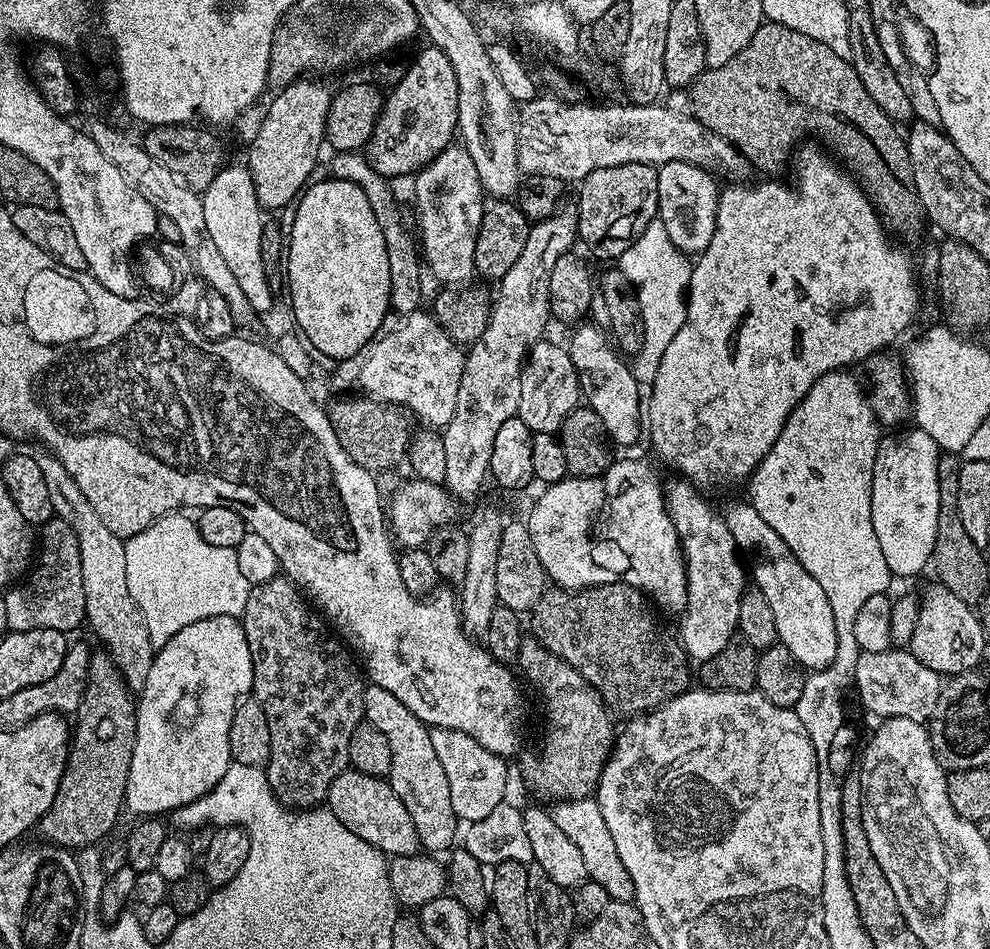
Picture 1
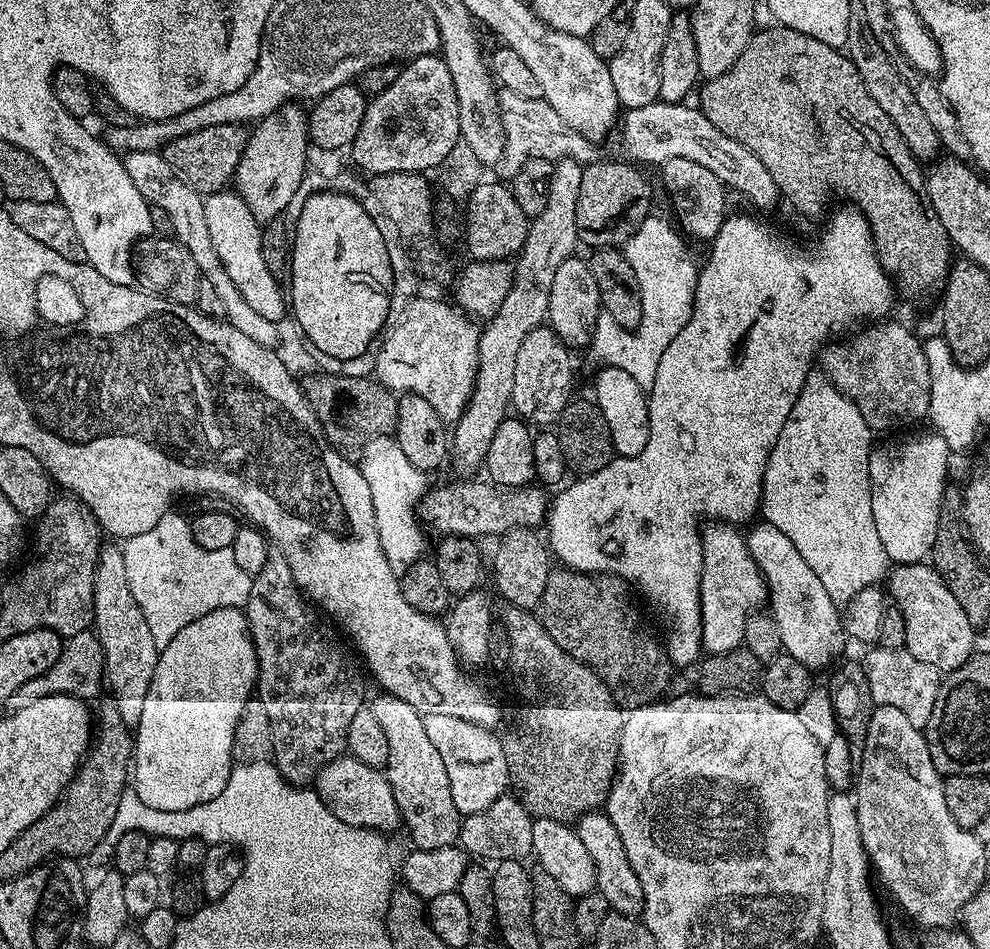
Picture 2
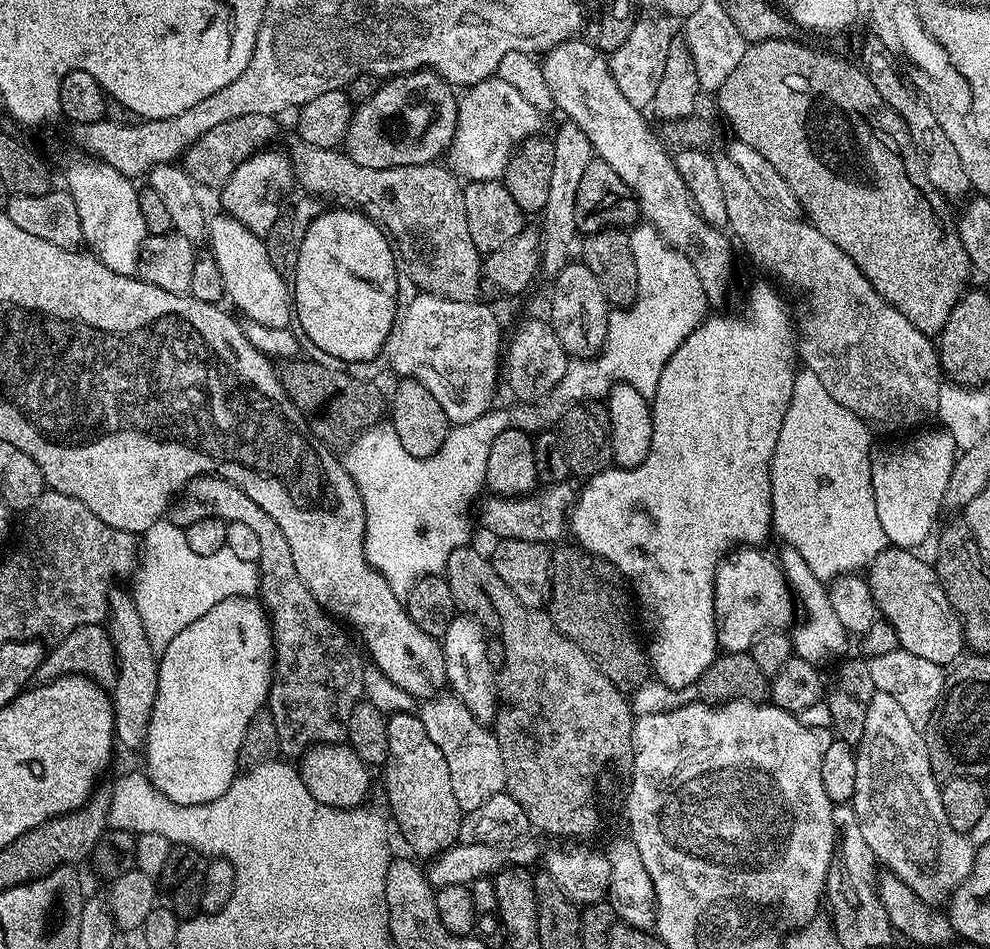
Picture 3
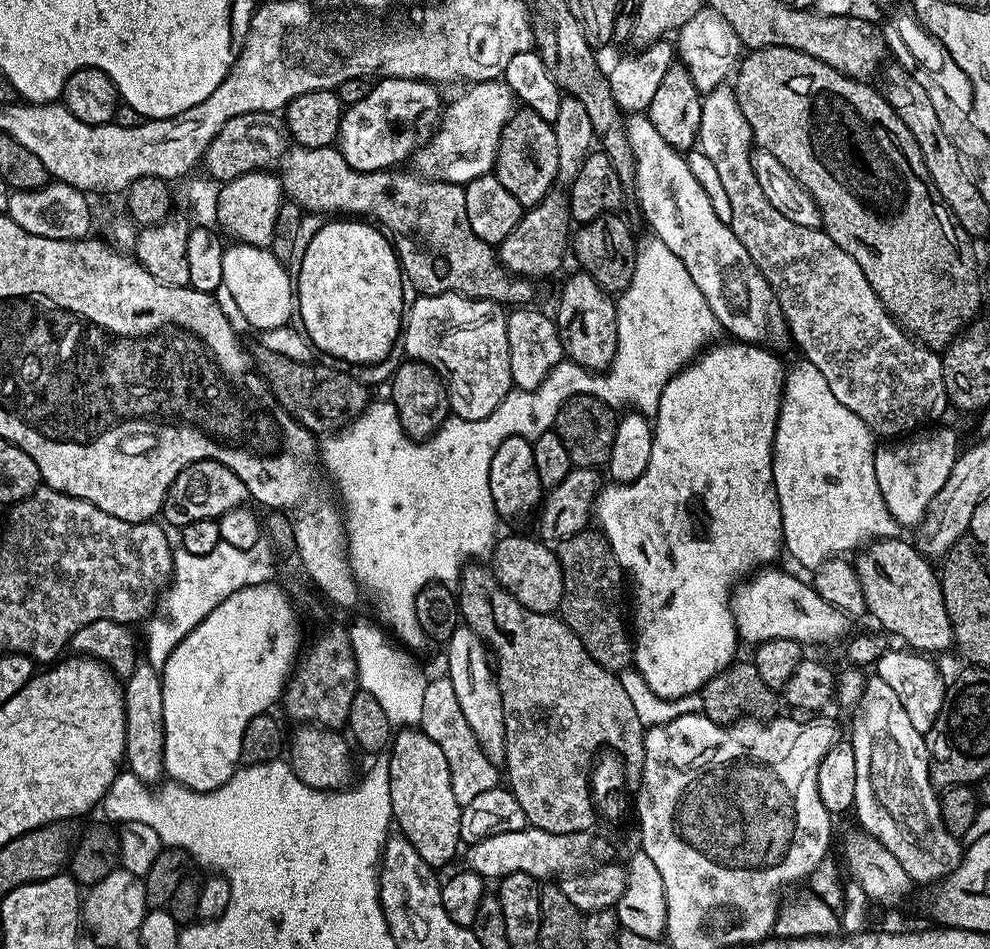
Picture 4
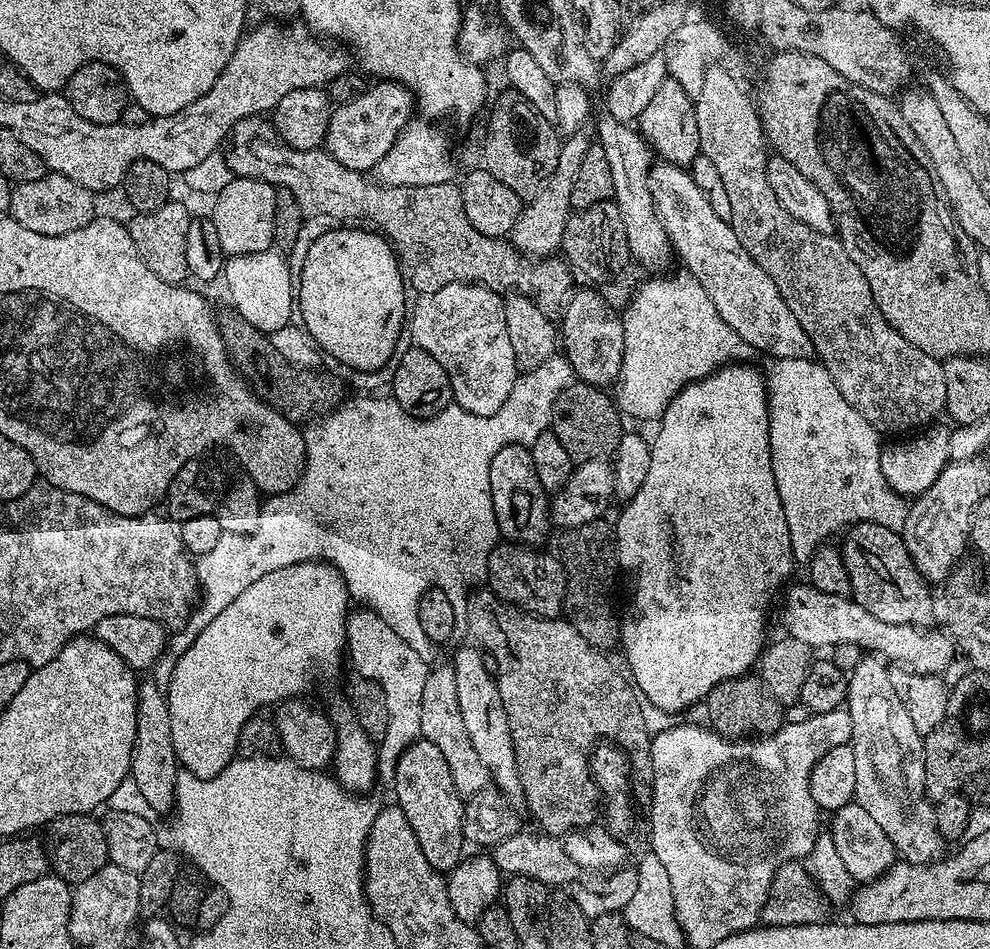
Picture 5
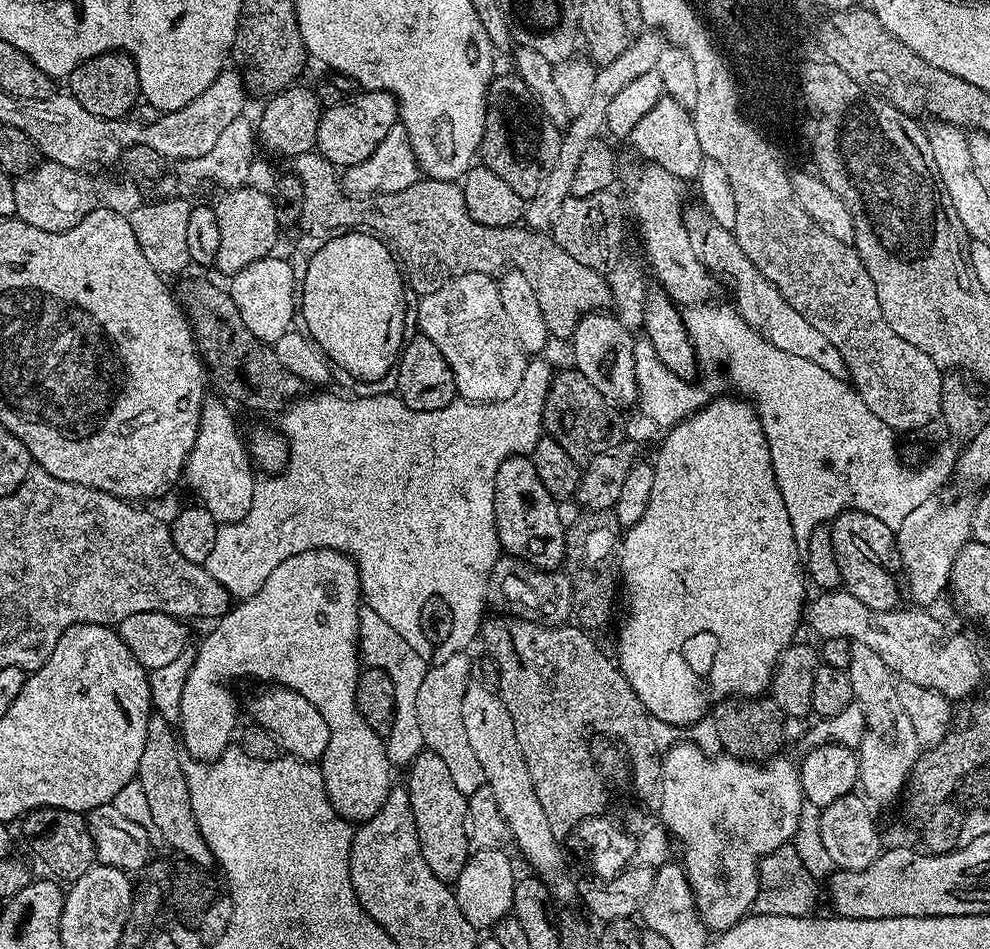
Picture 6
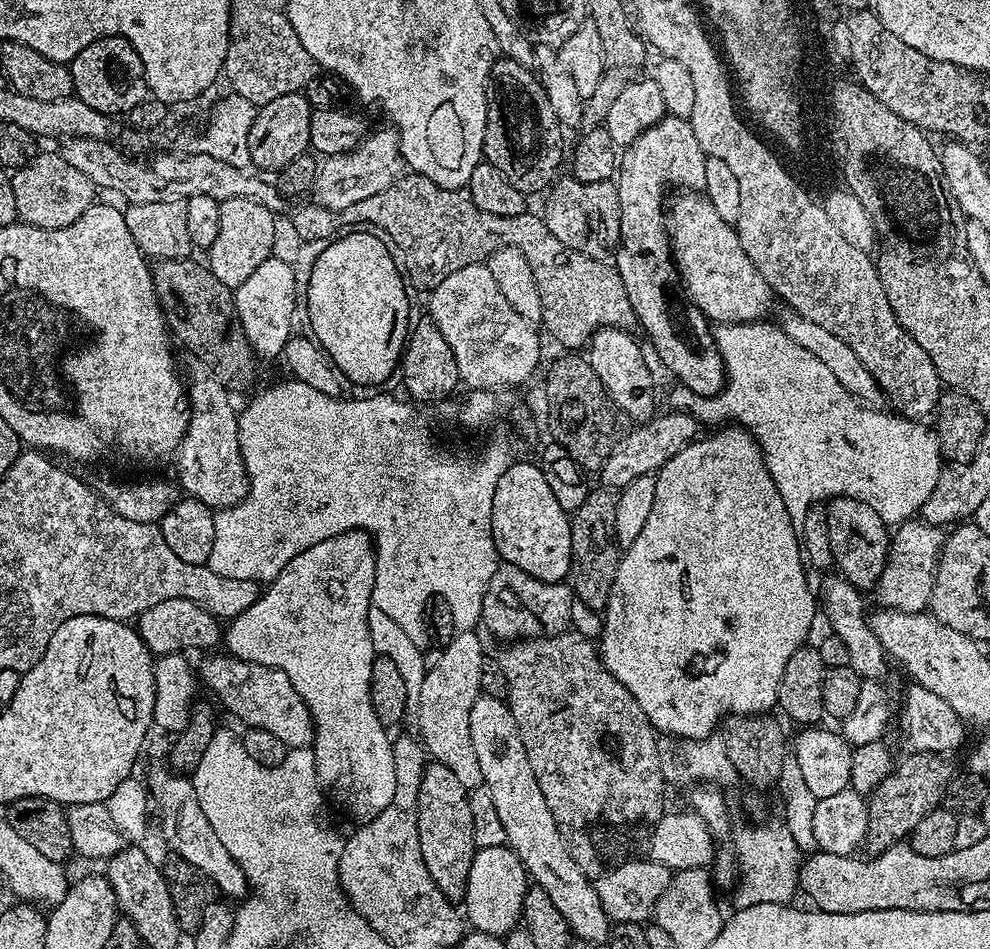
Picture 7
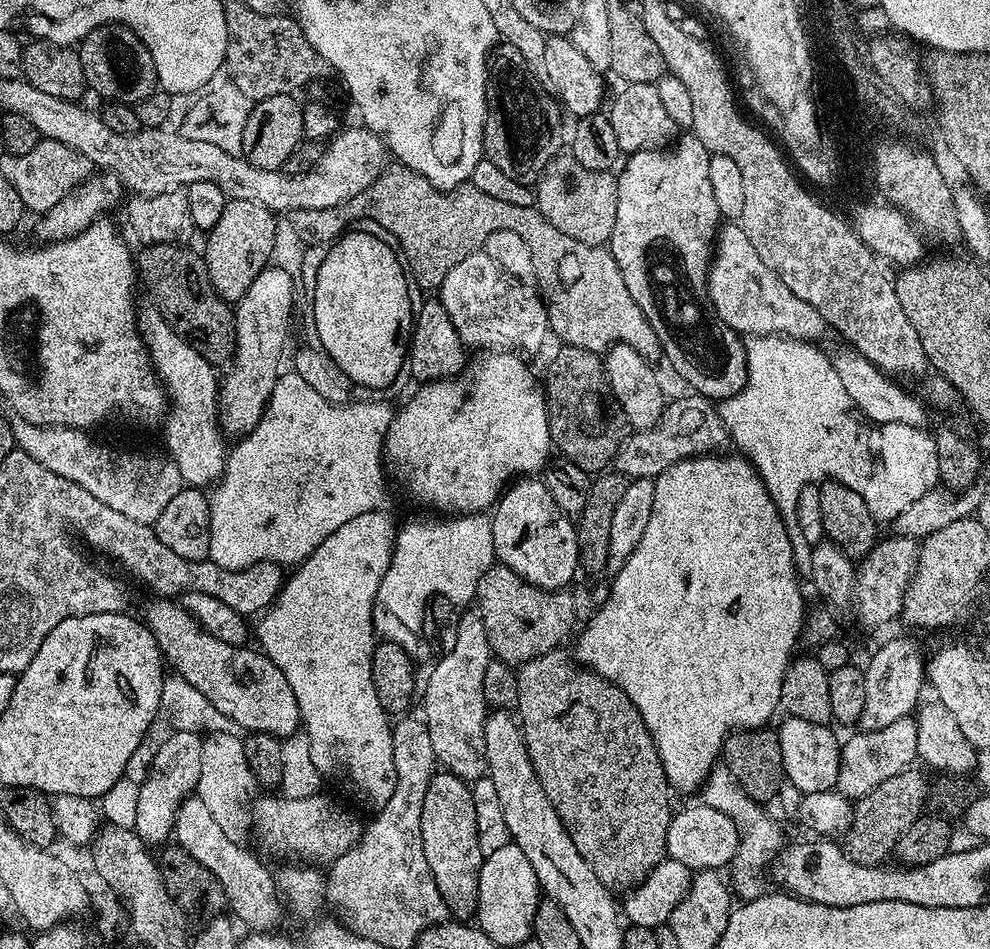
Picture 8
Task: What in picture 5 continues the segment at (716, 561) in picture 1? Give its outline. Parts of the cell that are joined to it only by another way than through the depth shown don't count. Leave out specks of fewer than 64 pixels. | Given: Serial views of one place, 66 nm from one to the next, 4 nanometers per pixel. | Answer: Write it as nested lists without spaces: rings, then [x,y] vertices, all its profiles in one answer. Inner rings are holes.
[[[793,583],[783,593],[783,631],[798,638],[798,642],[806,642],[813,650],[830,650],[838,642],[854,642],[854,646],[858,646],[865,653],[875,654],[893,665],[927,676],[943,673],[943,668],[958,656],[958,649],[947,631],[935,632],[935,627],[918,624],[882,622],[874,618],[870,610],[862,610],[862,606],[858,606],[858,602],[848,596],[826,594],[813,588],[811,583],[803,583]]]

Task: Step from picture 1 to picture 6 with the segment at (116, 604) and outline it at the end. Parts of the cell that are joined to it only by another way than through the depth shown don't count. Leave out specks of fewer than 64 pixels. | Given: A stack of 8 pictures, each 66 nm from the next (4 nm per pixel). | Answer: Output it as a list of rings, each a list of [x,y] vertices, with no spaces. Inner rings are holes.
[[[160,714],[153,715],[148,721],[146,730],[146,750],[142,750],[142,758],[138,762],[136,779],[146,793],[146,802],[150,805],[152,828],[160,831],[160,836],[176,852],[181,852],[185,861],[208,866],[213,863],[212,851],[192,817],[192,803],[188,793],[188,774],[185,761],[180,761],[181,749],[178,747],[178,736],[168,725],[168,720]]]

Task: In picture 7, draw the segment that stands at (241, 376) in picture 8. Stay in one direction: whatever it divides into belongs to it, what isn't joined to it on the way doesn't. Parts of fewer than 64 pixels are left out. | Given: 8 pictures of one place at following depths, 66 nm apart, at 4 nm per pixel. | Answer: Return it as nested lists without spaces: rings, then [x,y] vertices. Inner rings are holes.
[[[276,259],[267,260],[266,262],[262,262],[262,266],[258,266],[258,270],[254,270],[254,274],[250,274],[250,278],[246,278],[246,282],[242,282],[242,286],[234,289],[236,309],[238,310],[238,318],[242,322],[242,330],[246,334],[246,338],[251,342],[252,351],[257,357],[279,357],[283,353],[286,342],[294,334],[292,315],[296,312],[295,271],[297,269],[286,262]]]

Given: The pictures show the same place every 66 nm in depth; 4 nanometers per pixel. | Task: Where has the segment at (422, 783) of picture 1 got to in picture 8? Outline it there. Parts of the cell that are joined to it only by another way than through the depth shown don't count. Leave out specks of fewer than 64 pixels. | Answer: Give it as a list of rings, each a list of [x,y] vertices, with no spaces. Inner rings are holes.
[[[447,770],[437,771],[430,778],[430,786],[426,786],[426,798],[422,802],[422,850],[426,850],[426,866],[430,866],[430,874],[434,874],[438,894],[442,894],[449,913],[457,921],[471,921],[476,914],[478,874],[485,854],[482,846],[478,846],[478,822],[474,819],[474,798],[469,781],[460,780]]]

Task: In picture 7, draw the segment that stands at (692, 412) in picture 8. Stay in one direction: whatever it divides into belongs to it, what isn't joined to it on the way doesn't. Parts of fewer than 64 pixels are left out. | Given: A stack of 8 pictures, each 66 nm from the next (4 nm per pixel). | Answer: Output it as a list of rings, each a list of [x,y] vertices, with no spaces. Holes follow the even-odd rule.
[[[668,410],[668,413],[657,414],[647,422],[640,422],[635,425],[633,432],[625,431],[621,435],[618,446],[610,450],[610,458],[598,470],[599,483],[609,490],[623,490],[634,478],[650,476],[660,471],[678,450],[682,450],[687,444],[697,439],[698,421],[695,416],[689,416],[686,412],[679,410]]]

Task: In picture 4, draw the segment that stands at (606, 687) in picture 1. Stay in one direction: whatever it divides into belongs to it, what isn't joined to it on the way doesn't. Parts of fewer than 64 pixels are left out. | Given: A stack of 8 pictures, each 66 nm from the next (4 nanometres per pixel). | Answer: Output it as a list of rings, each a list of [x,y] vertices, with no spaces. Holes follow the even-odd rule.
[[[585,530],[559,541],[554,551],[560,559],[564,579],[564,597],[558,609],[564,624],[578,634],[582,646],[586,646],[594,662],[603,668],[627,669],[634,660],[634,644],[624,625],[624,608],[620,605],[626,573],[614,558],[611,546],[599,531]]]

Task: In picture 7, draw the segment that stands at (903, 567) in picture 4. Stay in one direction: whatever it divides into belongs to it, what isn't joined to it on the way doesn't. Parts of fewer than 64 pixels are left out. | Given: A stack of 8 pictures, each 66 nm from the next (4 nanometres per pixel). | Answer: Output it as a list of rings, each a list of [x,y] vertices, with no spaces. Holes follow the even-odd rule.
[[[833,496],[827,501],[825,518],[830,530],[832,559],[839,575],[851,582],[855,588],[872,590],[876,587],[882,570],[888,561],[890,528],[870,506],[849,496]]]

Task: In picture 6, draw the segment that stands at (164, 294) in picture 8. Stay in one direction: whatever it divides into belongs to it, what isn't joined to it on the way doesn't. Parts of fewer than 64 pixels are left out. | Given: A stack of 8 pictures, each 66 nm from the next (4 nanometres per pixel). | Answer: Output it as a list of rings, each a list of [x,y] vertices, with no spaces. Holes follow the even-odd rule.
[[[204,284],[194,289],[188,296],[188,304],[186,300],[186,315],[209,373],[213,377],[220,376],[221,386],[238,403],[256,412],[274,414],[301,395],[302,382],[278,362],[275,347],[250,334],[231,291],[224,289],[223,292],[216,284]]]

